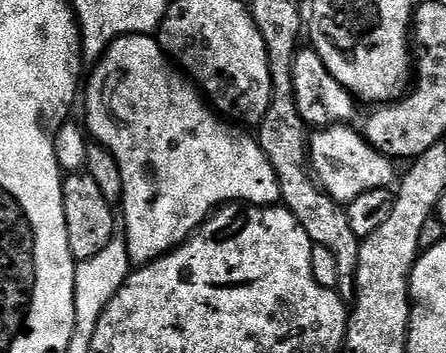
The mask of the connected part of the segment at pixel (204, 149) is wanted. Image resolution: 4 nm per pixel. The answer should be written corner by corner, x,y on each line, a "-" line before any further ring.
152,35
120,36
106,48
101,59
96,61
94,68
97,69
94,70
90,80
88,77
87,87
83,92
83,104
85,100
83,124
88,135
102,147
111,150
111,154
115,154
115,162
119,162
119,171
123,174
123,194
121,195
120,207
125,208
125,244
123,243
123,248
128,259
134,265
149,264
153,260
158,260
160,256
164,256
166,252
172,252
180,244
184,244
218,208
226,204
240,202
246,206
273,206
280,201
279,178
275,178
275,170
271,166
267,154
263,154
261,145
250,133
249,136
245,133
248,131
226,122
212,107
207,106
202,93
174,67
161,45

